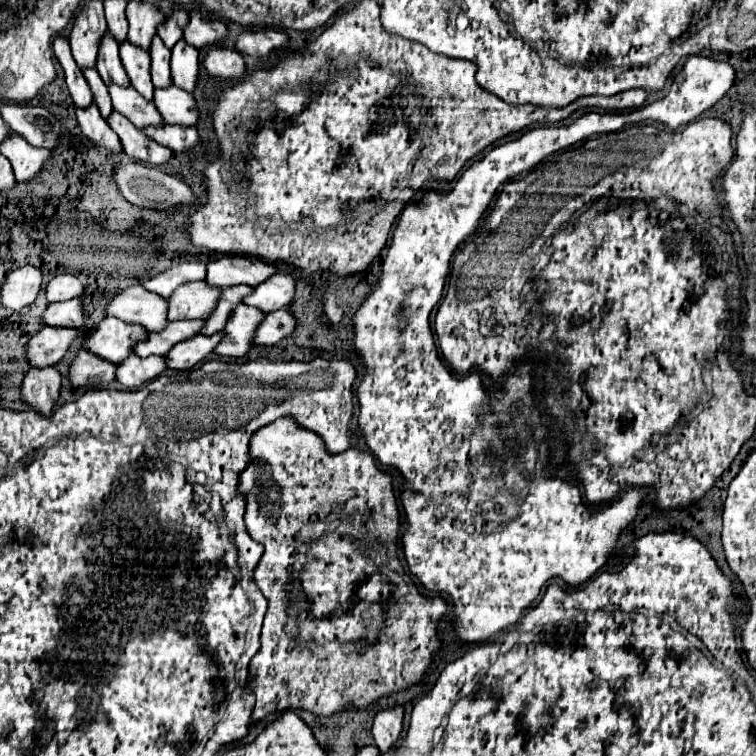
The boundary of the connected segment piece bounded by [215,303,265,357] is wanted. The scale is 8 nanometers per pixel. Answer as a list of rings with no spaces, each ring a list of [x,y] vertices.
[[[239,303],[229,315],[229,323],[225,325],[225,339],[215,347],[215,353],[221,357],[243,357],[253,347],[253,331],[261,323],[265,313],[255,307],[247,307]]]

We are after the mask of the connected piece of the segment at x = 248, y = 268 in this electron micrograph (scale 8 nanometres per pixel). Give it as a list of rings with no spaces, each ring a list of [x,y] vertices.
[[[223,255],[207,263],[205,283],[211,287],[231,287],[231,285],[249,285],[257,287],[257,283],[265,281],[275,273],[275,265],[257,259],[255,263],[245,263],[241,255]]]

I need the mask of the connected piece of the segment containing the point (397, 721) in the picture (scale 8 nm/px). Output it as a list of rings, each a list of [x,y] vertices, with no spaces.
[[[403,707],[379,711],[375,715],[375,723],[373,723],[373,729],[371,729],[377,749],[381,753],[387,753],[389,747],[399,739],[401,729],[403,729]]]

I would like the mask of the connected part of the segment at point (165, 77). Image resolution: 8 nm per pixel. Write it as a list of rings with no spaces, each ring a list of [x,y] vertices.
[[[155,35],[153,43],[149,47],[151,55],[151,79],[155,87],[169,87],[173,85],[171,81],[171,71],[169,71],[169,55],[171,51],[161,43],[161,39]]]

